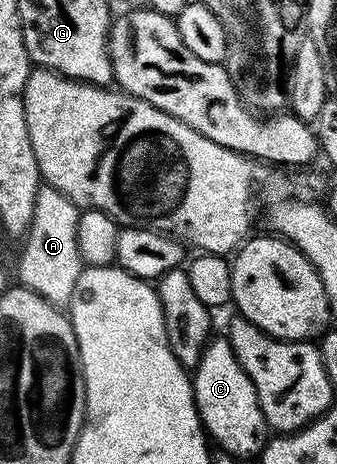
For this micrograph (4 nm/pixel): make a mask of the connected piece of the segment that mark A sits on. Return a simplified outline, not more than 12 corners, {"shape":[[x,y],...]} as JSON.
{"shape":[[36,194],[19,282],[61,309],[82,270],[81,208]]}

